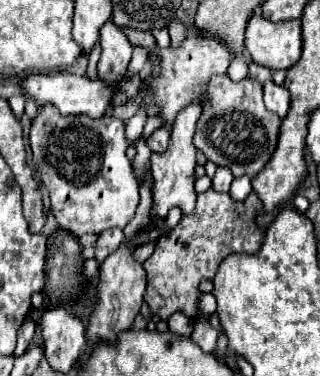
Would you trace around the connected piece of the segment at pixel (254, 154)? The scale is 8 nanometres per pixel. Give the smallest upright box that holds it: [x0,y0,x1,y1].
[194,75,282,177]

